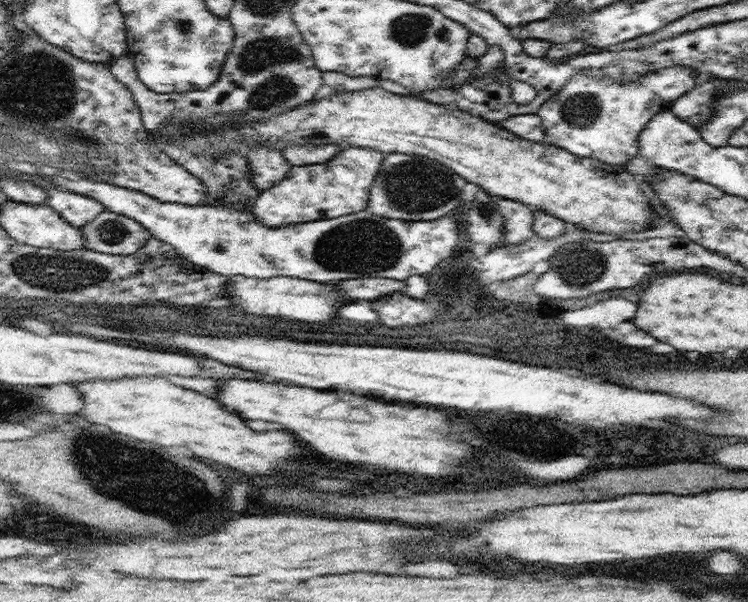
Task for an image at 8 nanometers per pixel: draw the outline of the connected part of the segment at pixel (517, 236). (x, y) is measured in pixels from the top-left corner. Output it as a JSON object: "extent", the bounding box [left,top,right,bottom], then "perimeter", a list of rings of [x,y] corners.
{"extent":[496,198,534,246],"perimeter":[[[499,198],[496,201],[498,210],[504,217],[505,230],[501,246],[522,244],[534,235],[534,208],[521,202]]]}

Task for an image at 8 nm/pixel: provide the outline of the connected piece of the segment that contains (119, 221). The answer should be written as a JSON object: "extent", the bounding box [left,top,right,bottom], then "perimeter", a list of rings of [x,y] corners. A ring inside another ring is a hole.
{"extent":[81,209,151,256],"perimeter":[[[106,209],[81,228],[85,246],[105,256],[131,255],[150,240],[151,234],[139,222]]]}

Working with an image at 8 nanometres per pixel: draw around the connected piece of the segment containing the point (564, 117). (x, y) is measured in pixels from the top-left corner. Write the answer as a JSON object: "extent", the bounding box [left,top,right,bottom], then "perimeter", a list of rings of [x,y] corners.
{"extent":[536,65,696,165],"perimeter":[[[684,65],[662,67],[656,69],[655,71],[650,71],[650,74],[642,76],[642,80],[638,80],[638,82],[620,84],[606,81],[605,79],[596,80],[596,78],[590,78],[590,76],[586,76],[585,74],[576,74],[576,76],[572,78],[570,82],[566,83],[554,96],[550,97],[546,102],[544,102],[544,104],[537,110],[536,113],[538,113],[538,116],[542,119],[545,133],[549,138],[548,143],[566,149],[568,152],[581,156],[582,158],[590,158],[593,156],[594,158],[608,164],[623,165],[639,152],[637,138],[639,138],[639,134],[642,132],[642,130],[644,130],[644,127],[652,120],[652,117],[655,114],[658,114],[660,111],[669,110],[671,104],[675,100],[678,100],[678,98],[680,98],[683,94],[686,94],[689,90],[692,90],[695,87],[694,81],[696,78],[696,69]]]}

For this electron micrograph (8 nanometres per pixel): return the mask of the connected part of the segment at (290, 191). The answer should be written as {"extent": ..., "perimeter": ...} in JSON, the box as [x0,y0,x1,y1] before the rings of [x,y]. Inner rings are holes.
{"extent":[252,146,384,228],"perimeter":[[[346,146],[326,162],[291,165],[280,182],[260,192],[252,210],[255,219],[266,227],[276,228],[360,212],[368,206],[369,192],[384,156],[372,148]]]}

